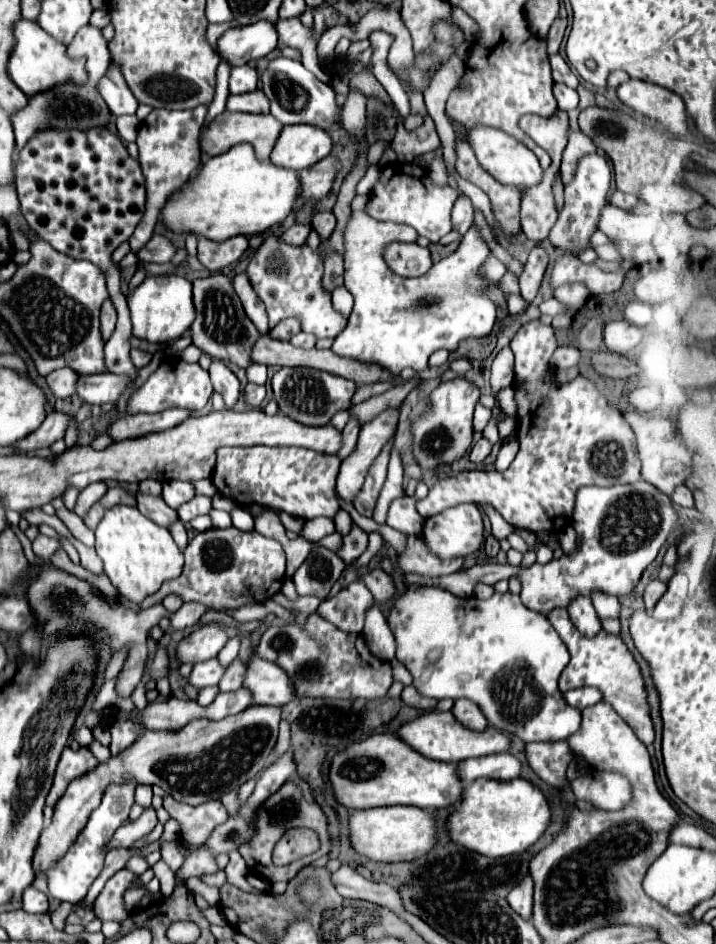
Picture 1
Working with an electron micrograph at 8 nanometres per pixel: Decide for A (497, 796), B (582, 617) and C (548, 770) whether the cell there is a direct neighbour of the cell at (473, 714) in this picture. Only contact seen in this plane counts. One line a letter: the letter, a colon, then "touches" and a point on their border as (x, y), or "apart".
A: apart
B: apart
C: apart

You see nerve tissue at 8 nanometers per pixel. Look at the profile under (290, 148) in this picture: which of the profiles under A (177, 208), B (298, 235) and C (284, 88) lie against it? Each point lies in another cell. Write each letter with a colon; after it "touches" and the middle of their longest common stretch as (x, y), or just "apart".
A: touches (282, 167)
B: apart
C: touches (306, 124)

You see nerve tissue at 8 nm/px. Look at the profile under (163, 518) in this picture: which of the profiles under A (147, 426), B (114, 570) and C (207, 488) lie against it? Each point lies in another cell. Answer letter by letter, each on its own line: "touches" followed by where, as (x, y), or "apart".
A: apart
B: touches (149, 519)
C: apart

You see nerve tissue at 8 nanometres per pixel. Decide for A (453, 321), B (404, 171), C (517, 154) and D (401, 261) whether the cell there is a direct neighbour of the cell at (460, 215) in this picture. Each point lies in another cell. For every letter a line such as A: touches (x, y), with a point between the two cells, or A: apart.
A: touches (467, 230)
B: touches (452, 208)
C: apart
D: apart

